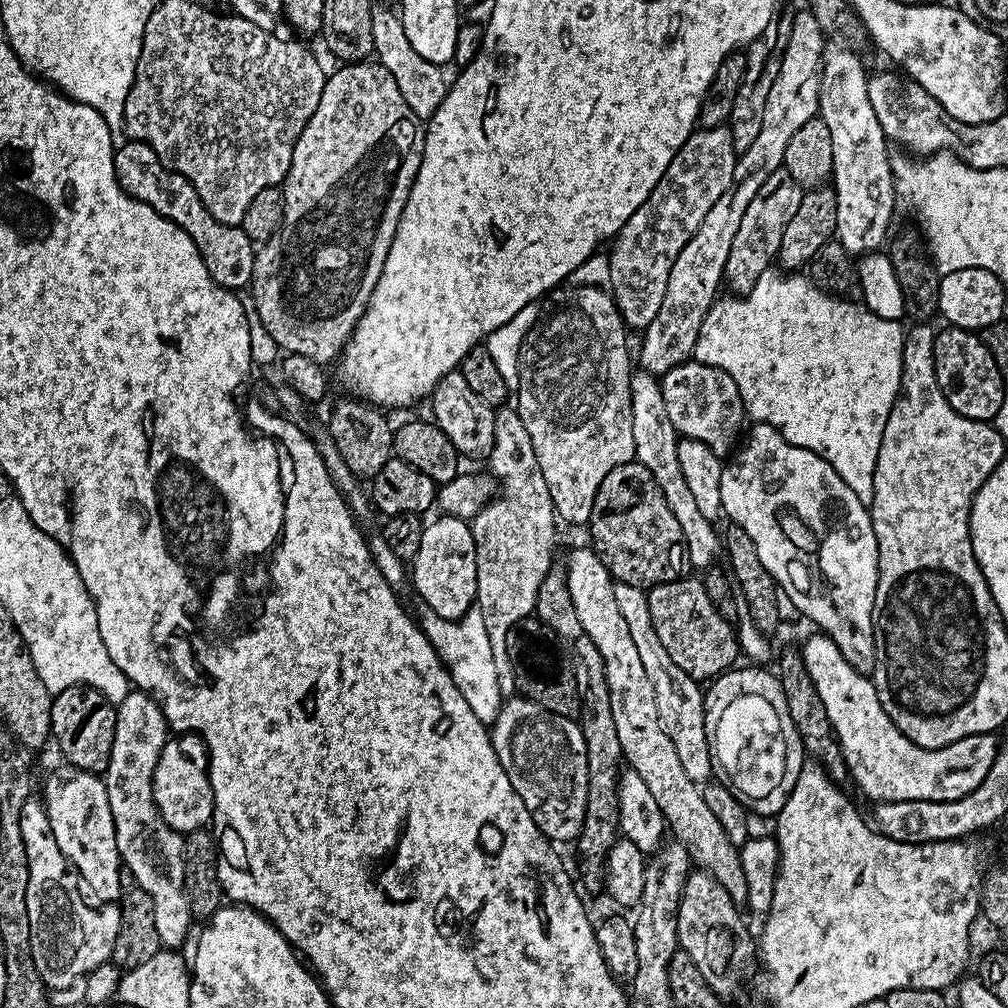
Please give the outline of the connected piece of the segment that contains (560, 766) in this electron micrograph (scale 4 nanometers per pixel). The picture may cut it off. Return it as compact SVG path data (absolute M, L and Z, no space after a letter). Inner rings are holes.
M516 694L501 703L498 718L490 726L490 735L494 754L498 754L498 762L510 778L510 786L514 786L526 810L530 810L542 835L553 842L575 841L584 828L584 815L588 810L588 747L579 723L573 717L546 710L537 700Z

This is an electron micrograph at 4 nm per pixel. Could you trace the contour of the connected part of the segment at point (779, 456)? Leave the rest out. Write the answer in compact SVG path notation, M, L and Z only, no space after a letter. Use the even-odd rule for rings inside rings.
M756 422L747 429L746 439L739 445L735 455L724 464L722 506L724 507L723 515L729 516L727 519L731 523L742 526L742 530L746 530L746 534L750 534L750 538L758 550L758 558L762 558L762 566L766 566L766 570L770 570L779 591L794 602L801 617L809 616L820 627L817 629L823 635L829 636L834 642L834 646L838 646L838 650L842 650L842 658L846 658L846 662L850 662L850 666L861 670L867 669L870 662L876 659L876 591L878 590L878 538L874 538L874 526L869 505L861 502L858 494L854 494L854 490L850 490L850 486L846 486L846 482L842 482L842 478L834 470L834 466L830 466L830 462L826 462L818 454L814 454L802 446L794 446L789 440L782 438L782 434L774 426Z

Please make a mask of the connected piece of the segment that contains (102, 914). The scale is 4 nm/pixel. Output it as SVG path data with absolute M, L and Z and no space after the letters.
M30 799L26 806L22 806L20 825L22 842L26 846L26 862L30 866L30 882L26 886L26 914L30 914L30 950L34 966L45 988L68 988L76 980L85 979L89 975L87 972L94 971L103 960L109 959L112 940L116 937L114 925L119 921L120 910L115 903L104 902L99 905L99 912L84 901L82 881L62 850L58 850L58 842L54 842L54 834L50 830L50 818L39 799Z

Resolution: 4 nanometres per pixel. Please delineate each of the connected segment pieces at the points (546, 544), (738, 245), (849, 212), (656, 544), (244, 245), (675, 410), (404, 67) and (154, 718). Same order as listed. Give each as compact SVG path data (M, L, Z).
M499 407L495 413L494 442L489 447L491 475L495 476L502 498L489 502L470 521L474 550L478 562L478 590L475 607L480 609L486 634L490 634L490 650L494 650L494 666L498 670L501 697L517 691L512 672L510 637L519 620L529 619L536 611L540 587L552 564L552 543L556 540L558 517L550 498L550 486L542 478L542 466L534 454L534 444L517 409Z
M782 166L762 182L758 194L754 194L750 206L746 206L746 215L738 226L738 234L734 234L734 243L730 245L730 258L726 258L724 280L733 293L743 294L754 290L754 282L763 272L769 271L768 264L777 259L782 246L782 234L786 234L786 225L794 218L798 206L802 202L805 189Z
M828 42L820 61L820 111L818 115L830 129L834 142L834 166L831 187L836 190L835 239L853 257L875 252L892 224L892 211L898 205L893 161L888 160L890 141L885 136L878 117L870 106L867 94L869 73L853 49Z
M638 462L614 466L594 498L590 521L591 547L606 566L613 581L647 589L654 584L679 580L688 564L688 546L674 510L666 502L654 474Z
M125 139L125 144L114 151L114 174L120 183L120 188L127 196L132 196L138 202L146 202L162 218L177 224L198 246L198 254L202 254L202 262L206 262L206 270L223 288L229 290L247 289L252 283L254 262L257 249L252 240L235 224L223 224L206 210L202 198L198 198L198 190L182 174L172 168L167 168L154 154L150 145L141 140Z
M689 358L664 373L659 377L659 382L662 402L666 402L666 414L670 414L670 422L674 422L677 433L683 439L696 439L705 443L721 458L727 457L737 447L746 428L746 413L738 386L730 374Z
M373 7L372 25L372 51L375 59L382 66L386 66L386 70L390 70L390 75L394 77L394 82L398 82L398 90L402 90L402 98L406 98L406 106L414 110L421 122L426 122L434 114L434 110L442 106L442 98L446 98L446 94L452 88L454 72L451 72L448 64L435 64L422 58L422 54L418 54L418 50L410 46L410 38L406 38L406 30L393 9L391 12L388 8Z
M129 691L126 698L116 705L116 729L114 746L110 750L108 769L102 773L106 786L106 798L110 798L110 814L114 816L114 834L118 842L118 854L123 867L134 874L138 886L150 894L154 902L154 926L158 926L158 938L168 950L176 950L188 936L188 927L194 924L194 917L188 905L188 895L184 889L184 836L175 832L162 818L158 806L152 797L152 779L154 766L164 749L164 743L170 739L168 721L164 719L160 705L147 692Z

